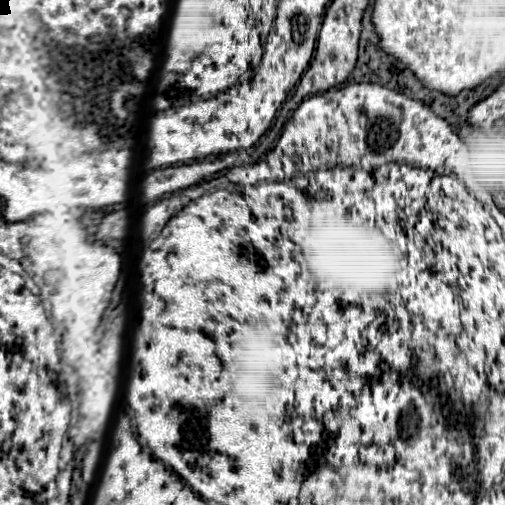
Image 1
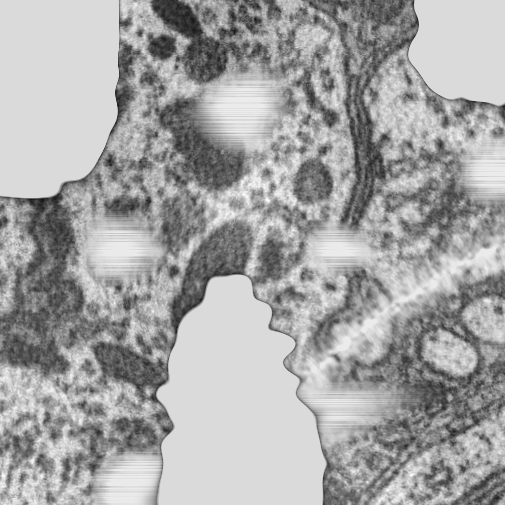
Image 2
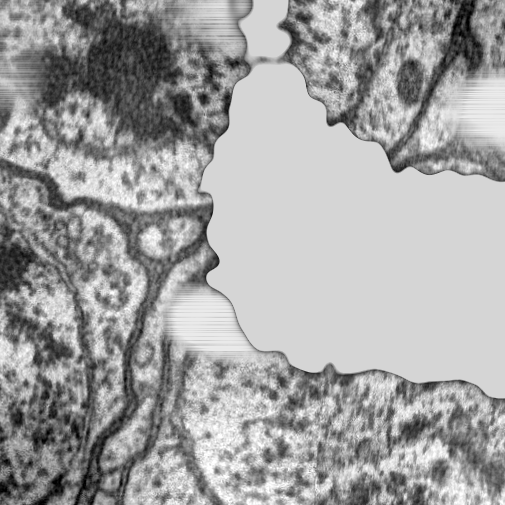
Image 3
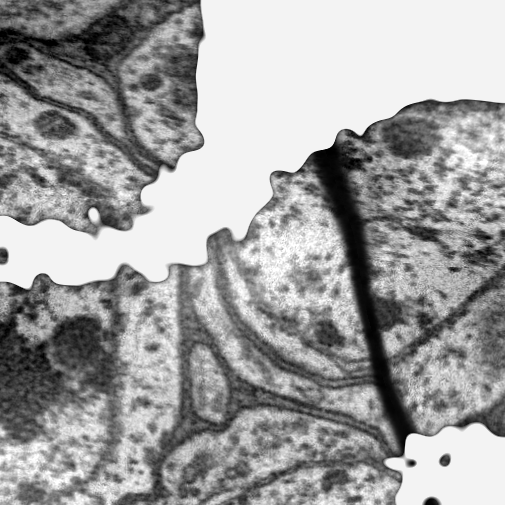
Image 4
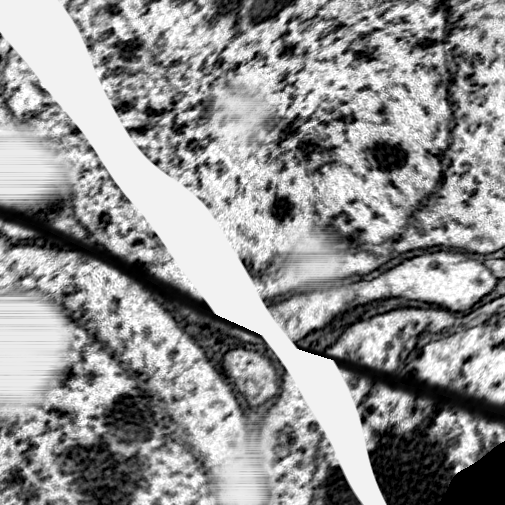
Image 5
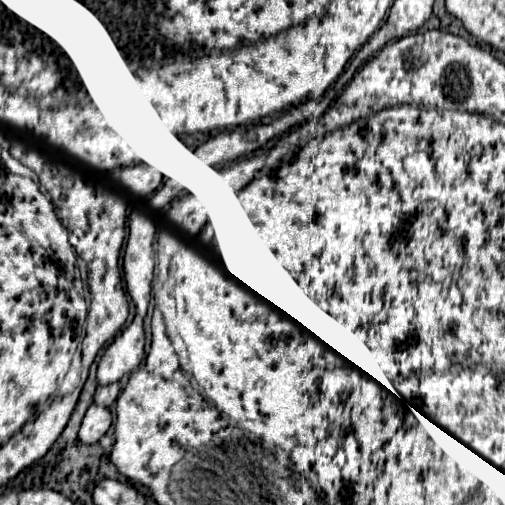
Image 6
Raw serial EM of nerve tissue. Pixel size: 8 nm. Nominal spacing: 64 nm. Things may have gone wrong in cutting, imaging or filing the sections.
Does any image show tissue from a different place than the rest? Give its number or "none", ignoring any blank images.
2

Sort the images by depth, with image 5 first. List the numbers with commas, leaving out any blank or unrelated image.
5, 4, 1, 3, 6

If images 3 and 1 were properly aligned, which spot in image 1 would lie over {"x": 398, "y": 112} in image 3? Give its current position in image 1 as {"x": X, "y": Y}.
{"x": 292, "y": 55}

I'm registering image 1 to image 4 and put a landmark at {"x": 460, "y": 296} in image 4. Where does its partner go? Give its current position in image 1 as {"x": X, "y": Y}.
{"x": 233, "y": 503}

